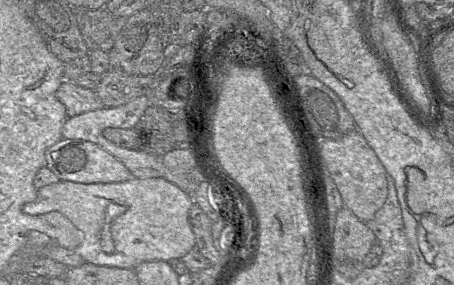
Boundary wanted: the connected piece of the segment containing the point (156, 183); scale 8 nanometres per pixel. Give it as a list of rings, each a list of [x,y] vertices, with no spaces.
[[[163,177],[139,179],[133,178],[129,181],[118,183],[95,183],[83,184],[71,181],[59,181],[42,187],[37,190],[37,197],[34,201],[26,203],[22,211],[27,215],[39,216],[42,220],[50,225],[60,228],[56,231],[56,238],[58,246],[73,250],[79,254],[87,263],[97,266],[115,267],[121,269],[134,269],[142,262],[149,261],[171,261],[172,259],[181,259],[191,249],[195,247],[195,235],[189,223],[189,211],[193,206],[192,197],[182,191],[178,186],[169,182]]]

